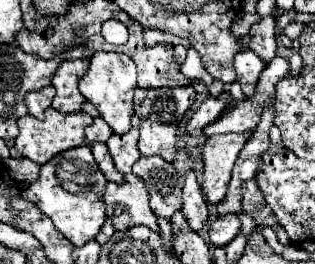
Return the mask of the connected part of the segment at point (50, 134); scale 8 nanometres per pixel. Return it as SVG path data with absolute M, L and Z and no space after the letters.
M46 109L46 119L40 121L32 115L26 115L22 119L18 119L18 129L20 129L20 135L16 137L16 149L30 161L38 163L38 165L44 165L48 163L54 155L66 151L66 149L72 149L72 147L80 147L84 145L84 129L90 125L92 117L86 115L84 111L80 113L60 113L56 109Z

